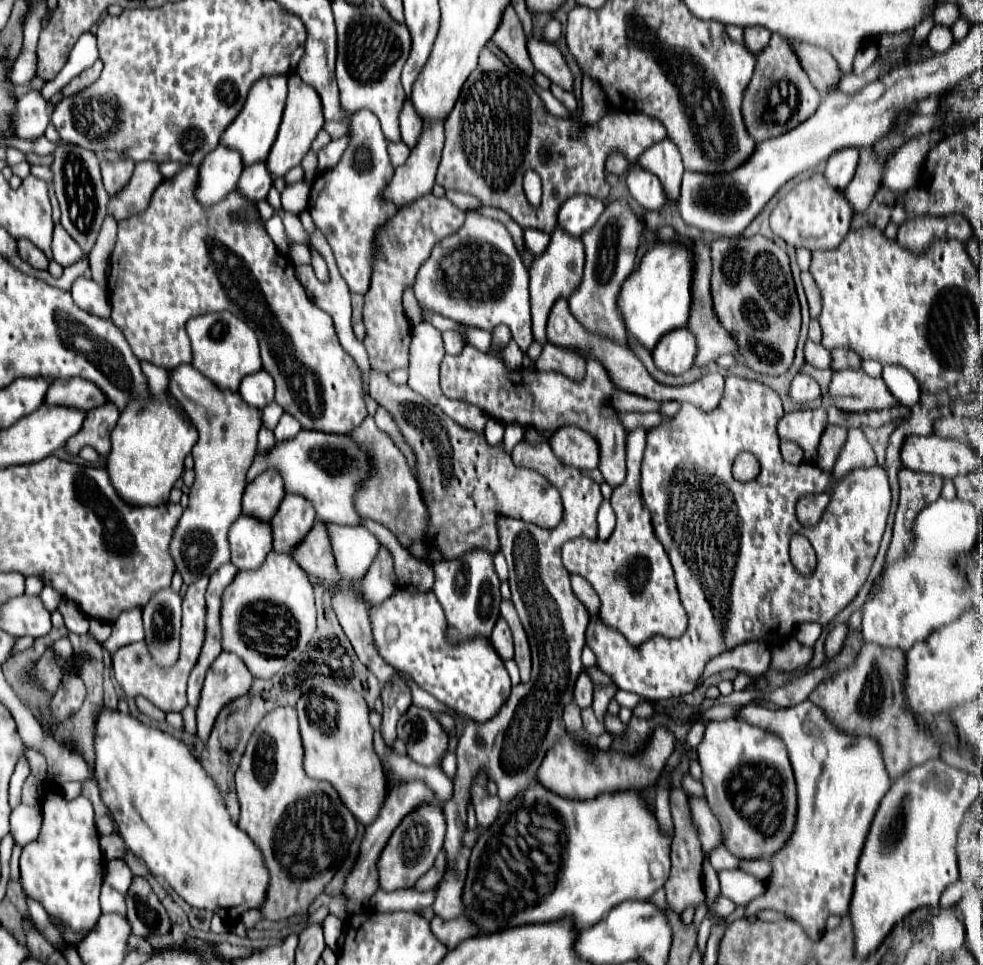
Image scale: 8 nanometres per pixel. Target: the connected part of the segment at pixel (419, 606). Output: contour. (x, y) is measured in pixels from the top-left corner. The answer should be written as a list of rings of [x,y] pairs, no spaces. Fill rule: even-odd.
[[[398,590],[382,604],[372,606],[370,620],[380,656],[456,714],[482,724],[494,718],[510,696],[510,676],[486,638],[474,638],[458,646],[448,642],[444,610],[434,592],[410,594]]]

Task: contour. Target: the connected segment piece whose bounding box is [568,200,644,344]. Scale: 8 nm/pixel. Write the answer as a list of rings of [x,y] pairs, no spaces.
[[[626,200],[608,202],[598,222],[582,234],[582,242],[586,250],[584,276],[578,290],[568,300],[571,312],[582,326],[586,326],[586,330],[610,338],[618,344],[626,344],[626,326],[622,312],[618,310],[618,294],[624,280],[634,270],[642,228],[644,228],[644,218],[634,214]]]

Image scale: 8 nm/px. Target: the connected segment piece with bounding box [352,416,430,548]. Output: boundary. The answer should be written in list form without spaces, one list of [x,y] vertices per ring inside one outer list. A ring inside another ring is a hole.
[[[368,416],[354,432],[352,438],[356,442],[370,442],[370,450],[374,452],[374,464],[376,464],[376,474],[364,484],[364,488],[358,492],[356,498],[356,508],[362,516],[382,524],[384,528],[388,528],[400,542],[402,548],[410,548],[416,542],[426,542],[426,530],[428,530],[428,510],[426,504],[422,502],[420,496],[420,488],[418,482],[414,480],[414,476],[410,474],[410,468],[402,456],[402,452],[394,446],[394,442],[378,430],[378,426],[374,424],[374,418]]]

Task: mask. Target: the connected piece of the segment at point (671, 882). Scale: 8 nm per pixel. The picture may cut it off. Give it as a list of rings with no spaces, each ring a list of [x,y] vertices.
[[[674,788],[670,794],[670,808],[672,808],[672,820],[674,820],[674,840],[672,840],[672,872],[664,886],[668,908],[672,912],[682,912],[686,906],[698,906],[704,902],[704,888],[702,888],[702,848],[698,842],[696,828],[692,824],[690,806],[688,806],[688,794],[684,790]]]

